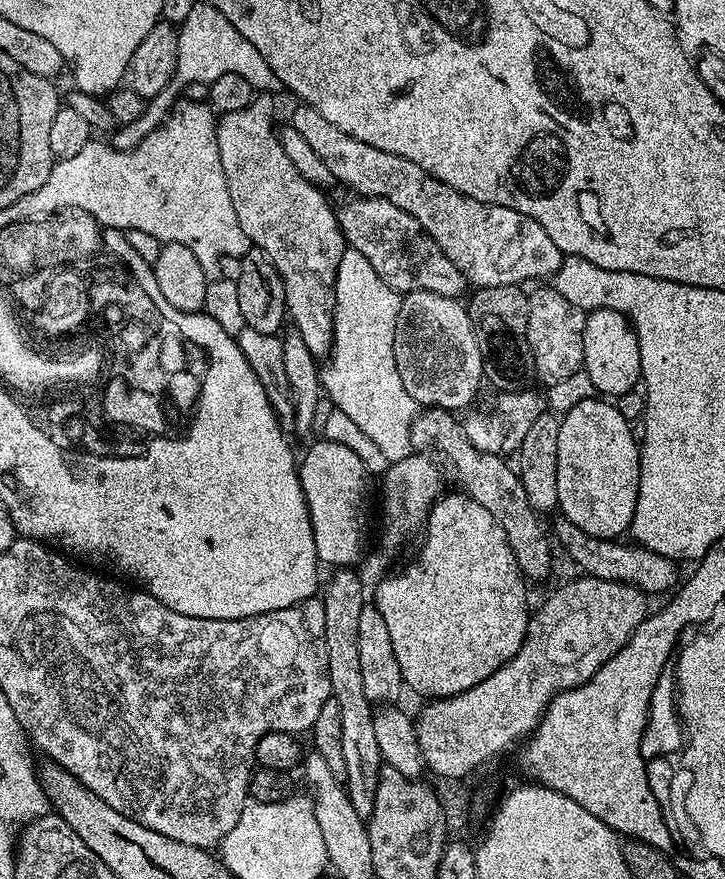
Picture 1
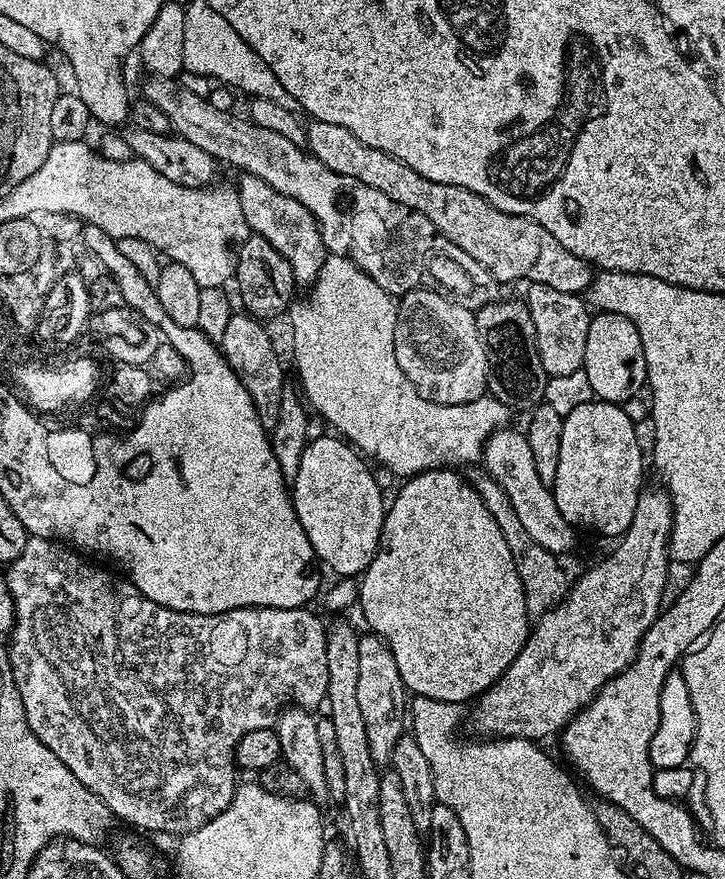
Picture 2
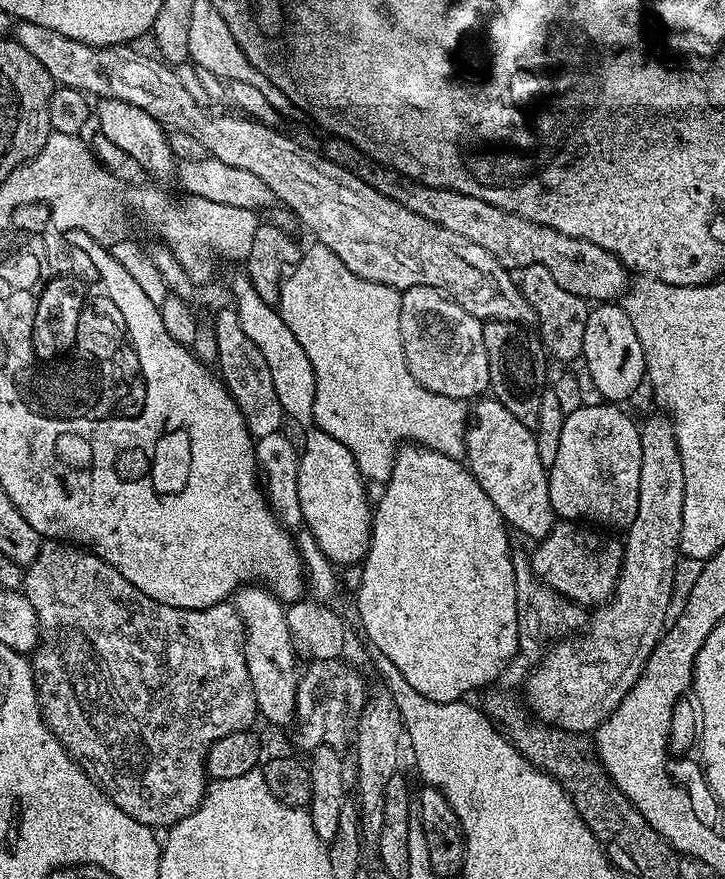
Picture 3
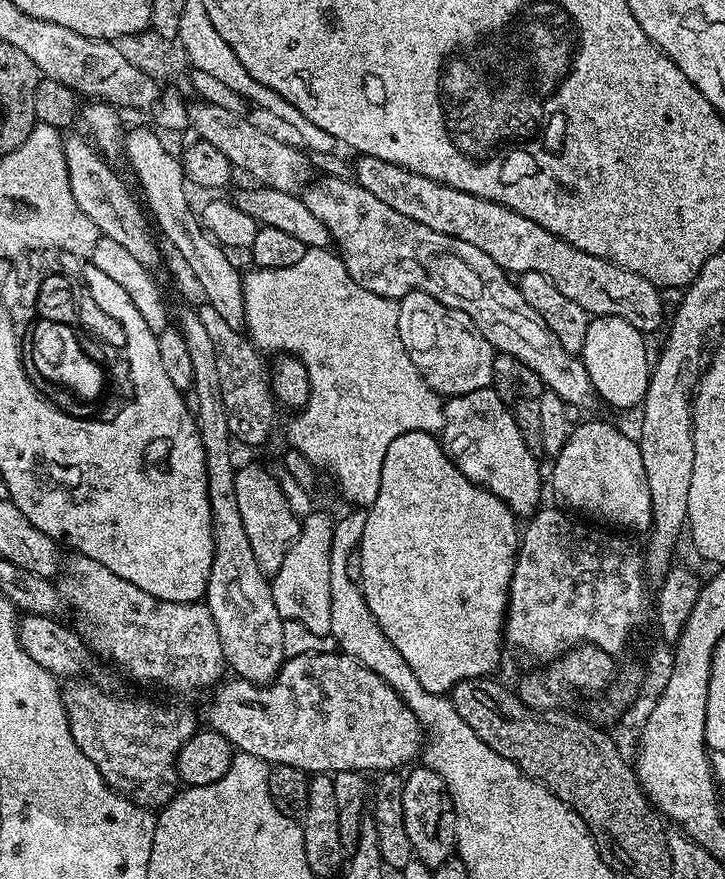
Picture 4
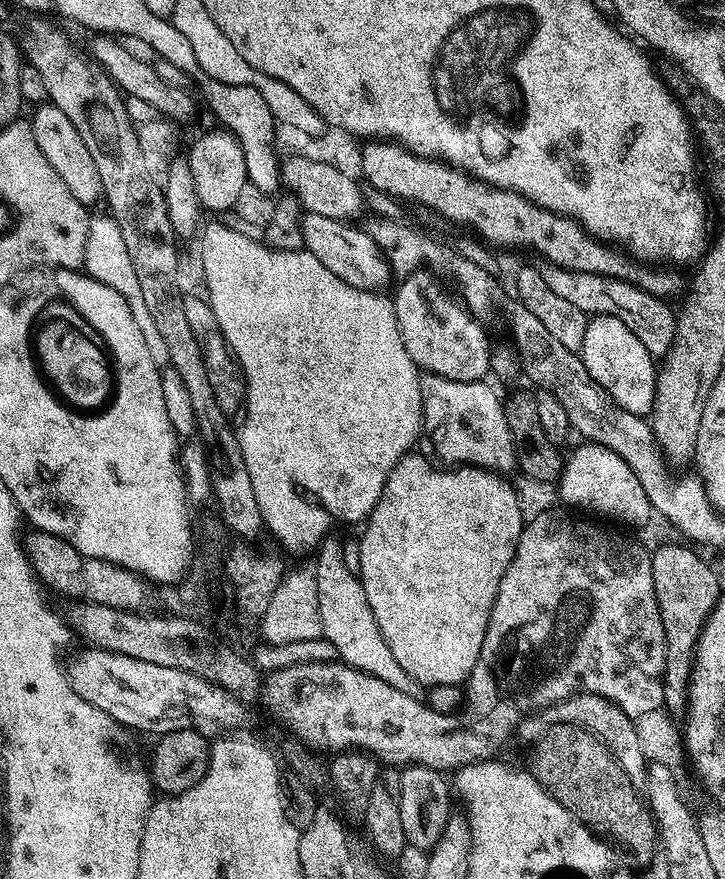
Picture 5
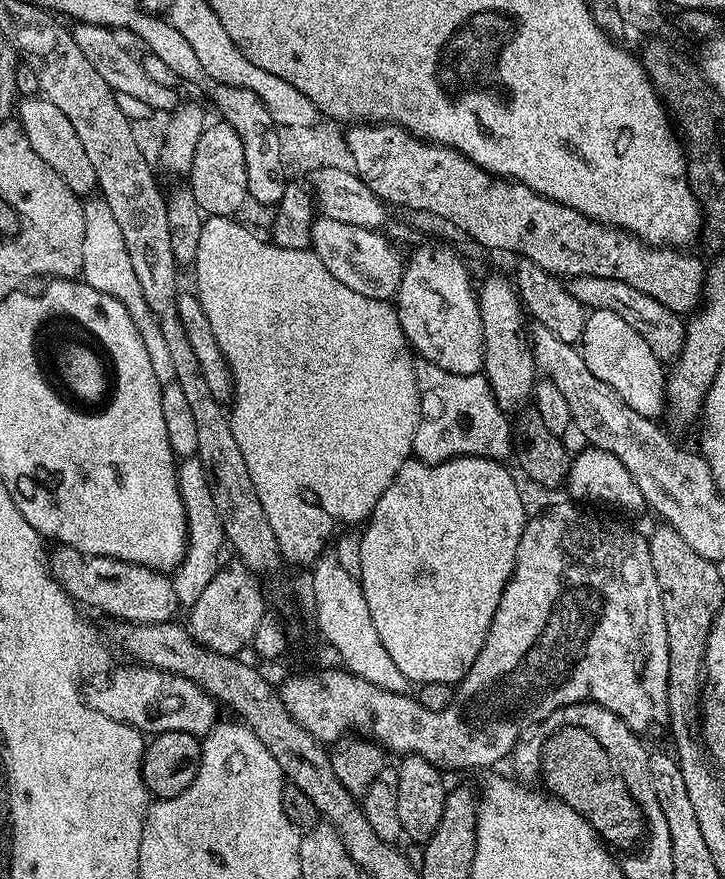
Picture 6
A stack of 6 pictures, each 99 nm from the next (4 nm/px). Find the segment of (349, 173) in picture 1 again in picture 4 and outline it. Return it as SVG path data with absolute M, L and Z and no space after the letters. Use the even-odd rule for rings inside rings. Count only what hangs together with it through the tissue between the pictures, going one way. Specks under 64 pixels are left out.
M360 156L357 161L356 183L370 190L374 198L386 202L386 206L398 210L398 214L406 214L406 218L414 218L414 222L422 222L422 226L438 230L438 234L462 238L462 242L478 246L482 254L490 254L490 258L494 258L494 262L498 262L498 266L509 274L546 274L546 278L550 278L550 282L554 282L566 298L578 302L589 317L617 316L645 334L651 334L659 326L664 316L664 304L660 301L662 292L646 278L570 246L562 238L538 226L538 222L530 222L530 218L493 200L454 190L422 174L382 162L382 158Z

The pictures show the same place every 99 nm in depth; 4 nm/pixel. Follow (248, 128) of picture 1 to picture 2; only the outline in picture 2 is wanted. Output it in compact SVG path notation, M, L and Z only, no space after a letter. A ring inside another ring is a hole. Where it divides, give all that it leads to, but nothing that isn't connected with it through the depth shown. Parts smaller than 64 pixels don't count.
M247 174L239 177L240 201L242 202L242 214L246 214L246 222L249 229L255 235L266 238L286 262L290 262L290 270L294 270L294 278L297 285L310 286L318 278L322 270L324 260L330 255L322 242L322 234L316 225L316 219L295 198L286 198L286 194L278 194L270 182L266 182L257 176Z

